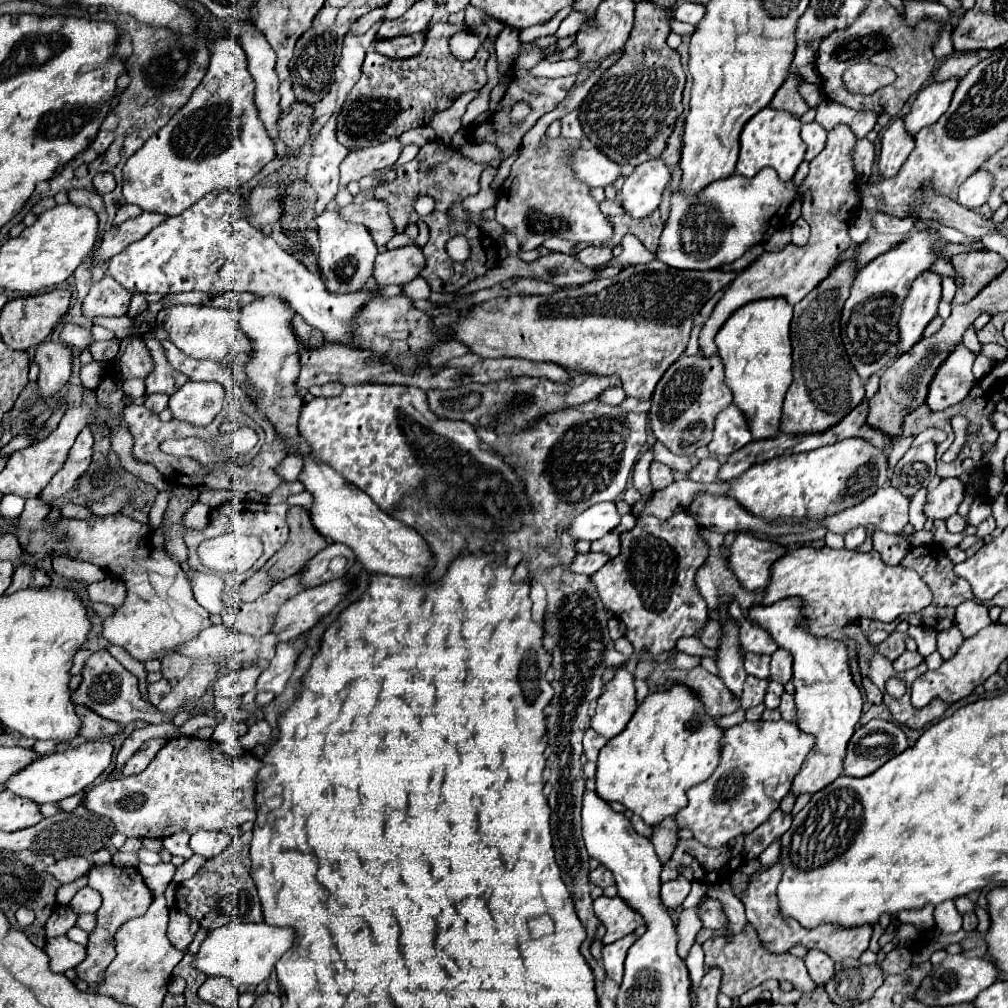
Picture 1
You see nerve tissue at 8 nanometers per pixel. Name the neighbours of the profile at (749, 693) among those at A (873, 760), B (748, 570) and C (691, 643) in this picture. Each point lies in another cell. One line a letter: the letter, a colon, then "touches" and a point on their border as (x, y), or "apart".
A: apart
B: apart
C: apart

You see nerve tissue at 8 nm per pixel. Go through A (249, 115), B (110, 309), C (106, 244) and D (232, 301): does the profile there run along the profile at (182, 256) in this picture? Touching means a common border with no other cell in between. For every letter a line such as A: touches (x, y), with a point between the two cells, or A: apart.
A: touches (201, 198)
B: touches (117, 281)
C: touches (138, 240)
D: touches (237, 292)

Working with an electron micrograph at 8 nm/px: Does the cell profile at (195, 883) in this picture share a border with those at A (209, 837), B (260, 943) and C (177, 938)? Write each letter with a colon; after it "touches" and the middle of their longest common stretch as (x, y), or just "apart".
A: touches (222, 850)
B: touches (237, 920)
C: touches (189, 916)

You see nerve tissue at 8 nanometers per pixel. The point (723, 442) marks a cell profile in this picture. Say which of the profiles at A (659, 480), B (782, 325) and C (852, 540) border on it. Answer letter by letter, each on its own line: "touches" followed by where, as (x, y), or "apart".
A: apart
B: touches (745, 419)
C: apart

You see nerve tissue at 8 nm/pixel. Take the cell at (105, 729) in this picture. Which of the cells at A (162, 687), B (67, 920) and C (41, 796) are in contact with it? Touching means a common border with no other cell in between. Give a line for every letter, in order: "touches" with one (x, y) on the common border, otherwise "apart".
A: apart
B: apart
C: touches (96, 739)

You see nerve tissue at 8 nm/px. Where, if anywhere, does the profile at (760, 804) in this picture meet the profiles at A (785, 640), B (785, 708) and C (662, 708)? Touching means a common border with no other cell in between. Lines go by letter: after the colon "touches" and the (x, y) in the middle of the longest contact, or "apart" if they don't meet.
A: touches (807, 753)
B: touches (788, 720)
C: touches (706, 778)

